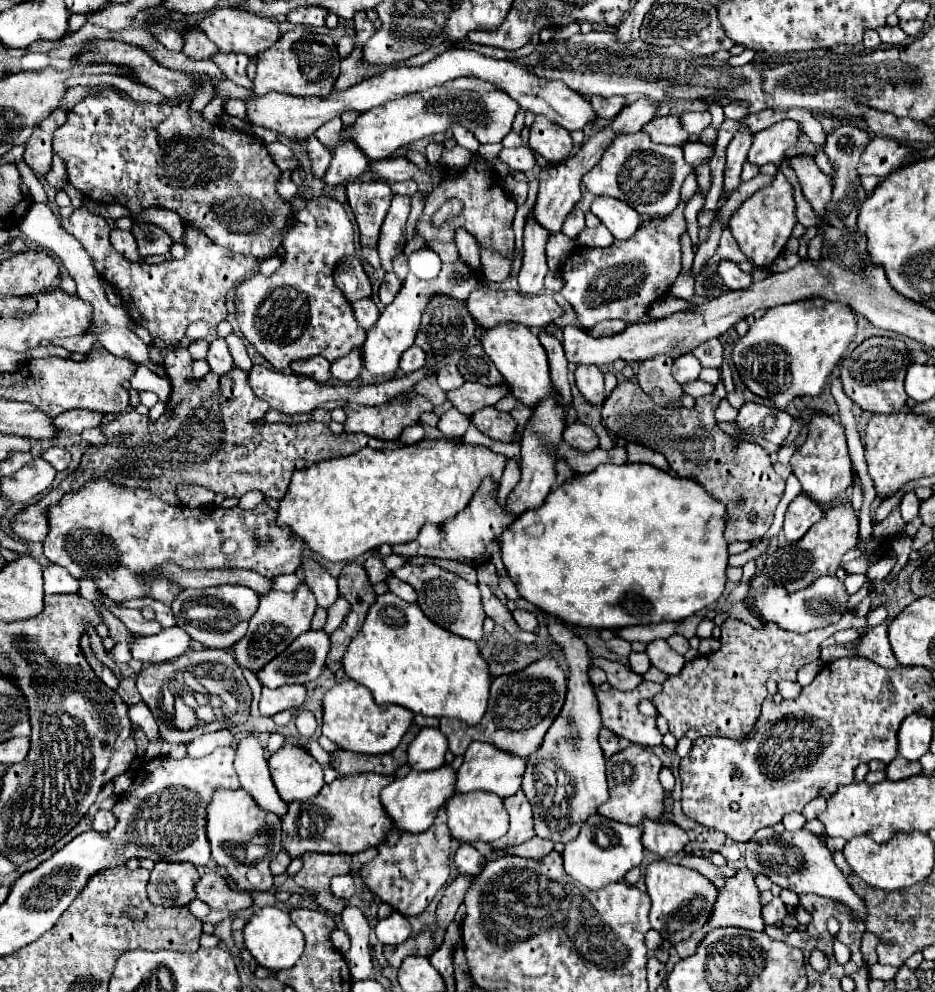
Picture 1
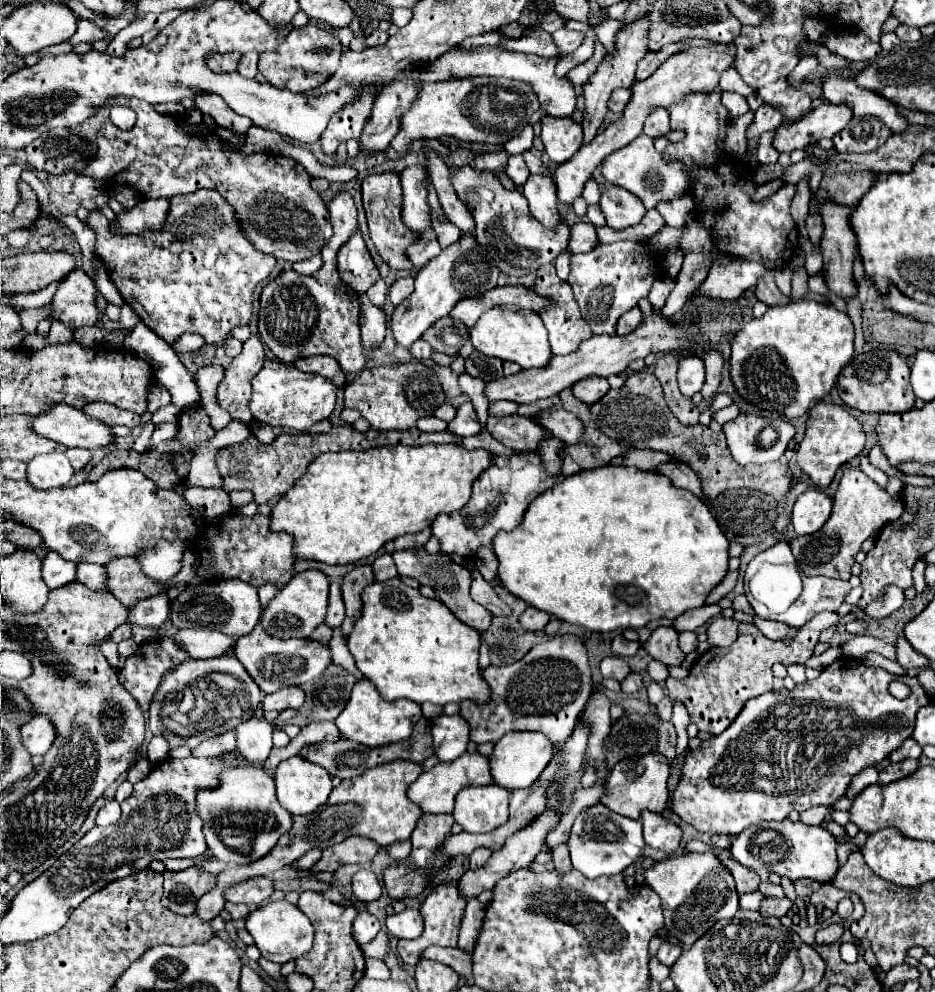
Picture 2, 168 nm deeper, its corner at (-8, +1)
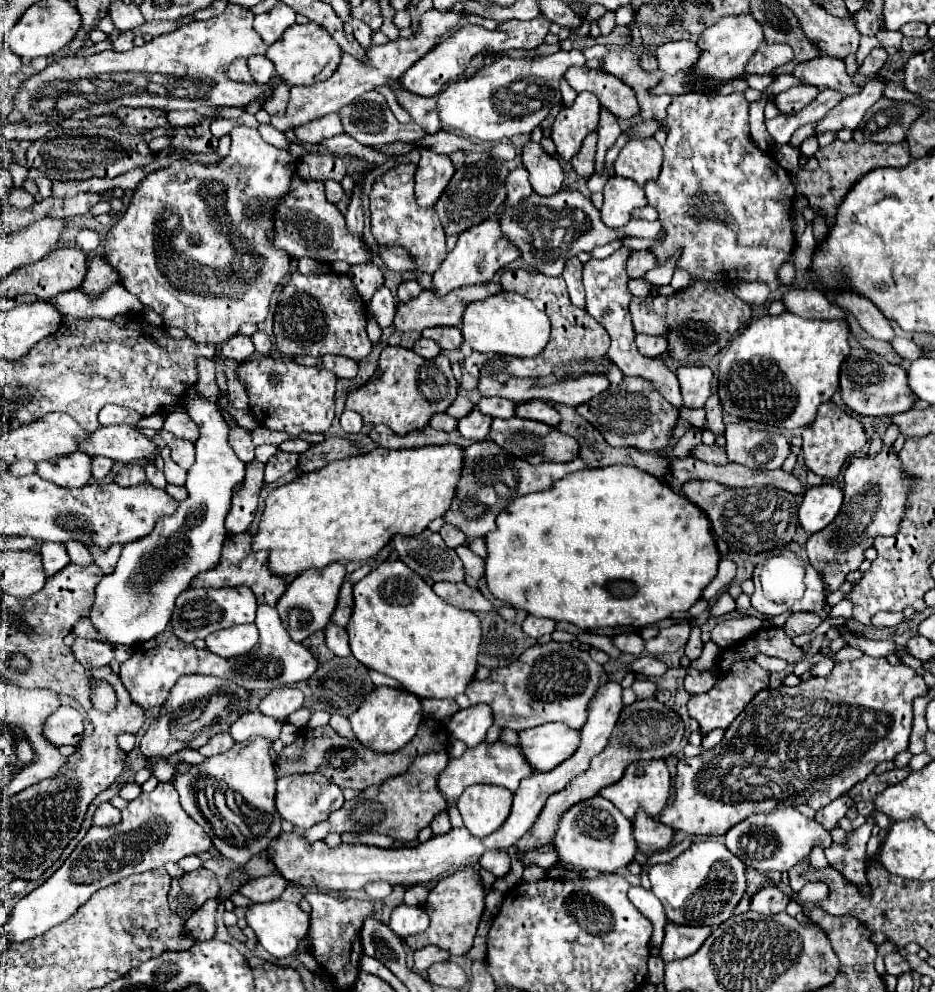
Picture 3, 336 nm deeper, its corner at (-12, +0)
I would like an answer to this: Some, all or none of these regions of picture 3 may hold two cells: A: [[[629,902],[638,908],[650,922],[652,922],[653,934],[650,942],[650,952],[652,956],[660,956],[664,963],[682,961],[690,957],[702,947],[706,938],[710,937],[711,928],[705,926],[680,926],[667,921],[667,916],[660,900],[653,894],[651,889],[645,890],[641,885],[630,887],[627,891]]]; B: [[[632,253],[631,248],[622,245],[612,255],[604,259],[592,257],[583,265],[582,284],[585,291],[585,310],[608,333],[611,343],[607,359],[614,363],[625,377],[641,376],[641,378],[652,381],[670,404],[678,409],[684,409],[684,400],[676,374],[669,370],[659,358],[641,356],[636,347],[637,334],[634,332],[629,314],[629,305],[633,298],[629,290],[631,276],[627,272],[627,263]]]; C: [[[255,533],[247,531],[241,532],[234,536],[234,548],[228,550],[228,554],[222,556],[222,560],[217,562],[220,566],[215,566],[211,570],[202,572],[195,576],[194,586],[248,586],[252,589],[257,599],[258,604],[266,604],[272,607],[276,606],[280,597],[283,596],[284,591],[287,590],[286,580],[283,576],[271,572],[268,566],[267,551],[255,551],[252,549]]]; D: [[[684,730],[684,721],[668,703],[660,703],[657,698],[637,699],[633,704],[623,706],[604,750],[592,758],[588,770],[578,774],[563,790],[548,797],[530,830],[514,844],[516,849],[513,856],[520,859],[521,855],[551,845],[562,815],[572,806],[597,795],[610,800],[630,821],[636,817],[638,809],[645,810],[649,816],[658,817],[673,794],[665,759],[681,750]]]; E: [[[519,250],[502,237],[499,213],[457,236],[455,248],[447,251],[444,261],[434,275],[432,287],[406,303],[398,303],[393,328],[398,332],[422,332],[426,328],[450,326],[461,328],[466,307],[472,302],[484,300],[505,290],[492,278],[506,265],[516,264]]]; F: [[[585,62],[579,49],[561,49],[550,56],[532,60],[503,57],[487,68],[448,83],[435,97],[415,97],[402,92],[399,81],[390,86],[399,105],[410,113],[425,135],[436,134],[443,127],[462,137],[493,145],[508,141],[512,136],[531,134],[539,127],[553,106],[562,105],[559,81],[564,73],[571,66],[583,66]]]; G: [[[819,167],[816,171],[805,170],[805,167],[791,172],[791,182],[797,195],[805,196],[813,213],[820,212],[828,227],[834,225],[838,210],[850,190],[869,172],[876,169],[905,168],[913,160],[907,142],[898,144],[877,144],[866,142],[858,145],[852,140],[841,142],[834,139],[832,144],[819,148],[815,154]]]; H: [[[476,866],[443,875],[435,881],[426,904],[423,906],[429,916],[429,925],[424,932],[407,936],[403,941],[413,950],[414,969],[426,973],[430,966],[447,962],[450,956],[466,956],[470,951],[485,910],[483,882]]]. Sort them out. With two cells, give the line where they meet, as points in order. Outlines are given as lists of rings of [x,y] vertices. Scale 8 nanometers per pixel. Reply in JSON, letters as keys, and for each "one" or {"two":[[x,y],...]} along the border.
{"A":{"two":[[667,921],[659,947],[659,955]]},"B":"one","C":"one","D":{"two":[[664,759],[641,758],[633,761],[616,781],[603,787],[599,794]]},"E":{"two":[[492,282],[488,284],[463,285],[441,297],[436,297],[430,290]]},"F":{"two":[[435,97],[434,112],[442,126]]},"G":"one","H":{"two":[[414,951],[425,945],[436,945],[445,949],[450,955]]}}

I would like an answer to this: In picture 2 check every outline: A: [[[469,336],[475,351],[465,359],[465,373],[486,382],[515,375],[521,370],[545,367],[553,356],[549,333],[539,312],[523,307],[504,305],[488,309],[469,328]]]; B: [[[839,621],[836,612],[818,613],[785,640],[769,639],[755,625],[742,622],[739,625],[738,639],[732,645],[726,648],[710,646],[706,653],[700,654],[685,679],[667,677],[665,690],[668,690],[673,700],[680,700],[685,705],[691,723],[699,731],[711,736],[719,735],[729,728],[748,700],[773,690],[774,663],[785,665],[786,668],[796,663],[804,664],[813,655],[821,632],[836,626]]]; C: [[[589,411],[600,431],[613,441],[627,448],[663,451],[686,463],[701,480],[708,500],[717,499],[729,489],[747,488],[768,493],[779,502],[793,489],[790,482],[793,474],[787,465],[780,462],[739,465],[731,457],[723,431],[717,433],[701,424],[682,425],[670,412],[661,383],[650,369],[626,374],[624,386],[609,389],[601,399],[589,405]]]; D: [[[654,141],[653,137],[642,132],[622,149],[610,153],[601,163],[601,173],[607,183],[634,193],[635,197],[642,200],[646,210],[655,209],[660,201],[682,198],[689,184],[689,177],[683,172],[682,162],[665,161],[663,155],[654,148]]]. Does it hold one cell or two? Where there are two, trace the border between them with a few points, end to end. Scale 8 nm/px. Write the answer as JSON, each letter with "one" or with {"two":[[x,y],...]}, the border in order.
{"A":{"two":[[475,351],[509,360],[516,363],[521,369]]},"B":"one","C":"one","D":"one"}

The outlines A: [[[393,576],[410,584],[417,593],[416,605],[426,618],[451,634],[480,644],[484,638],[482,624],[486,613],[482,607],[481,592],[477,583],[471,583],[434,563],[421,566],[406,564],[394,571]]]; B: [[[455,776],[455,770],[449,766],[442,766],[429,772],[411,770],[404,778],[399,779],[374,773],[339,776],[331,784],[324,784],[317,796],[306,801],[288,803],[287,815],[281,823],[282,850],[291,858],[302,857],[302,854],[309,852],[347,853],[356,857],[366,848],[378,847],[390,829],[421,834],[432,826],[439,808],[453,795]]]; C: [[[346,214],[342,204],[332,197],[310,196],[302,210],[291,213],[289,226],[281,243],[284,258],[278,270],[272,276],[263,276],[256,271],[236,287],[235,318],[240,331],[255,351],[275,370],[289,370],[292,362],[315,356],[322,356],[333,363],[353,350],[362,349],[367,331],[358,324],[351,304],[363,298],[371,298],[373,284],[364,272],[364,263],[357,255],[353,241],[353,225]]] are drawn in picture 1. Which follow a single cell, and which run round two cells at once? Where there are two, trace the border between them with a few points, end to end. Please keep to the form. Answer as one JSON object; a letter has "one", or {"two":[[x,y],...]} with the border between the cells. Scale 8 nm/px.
{"A":"one","B":{"two":[[394,780],[388,783],[378,795],[379,802],[393,828]]},"C":{"two":[[357,255],[349,257],[333,272],[333,282],[350,305]]}}

